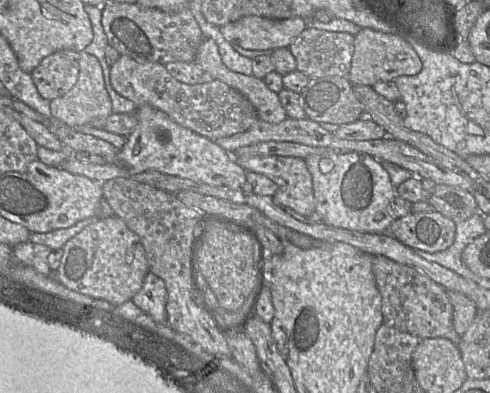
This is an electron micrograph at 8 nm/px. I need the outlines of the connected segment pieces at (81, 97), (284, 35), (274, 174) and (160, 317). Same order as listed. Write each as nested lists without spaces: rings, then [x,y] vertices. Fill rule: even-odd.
[[[84,51],[79,53],[79,75],[76,84],[63,96],[50,101],[53,118],[69,127],[91,125],[97,129],[104,127],[106,119],[112,114],[112,103],[105,88],[104,77],[98,59]]]
[[[250,15],[221,26],[220,31],[229,43],[241,48],[274,51],[288,48],[306,27],[306,20],[299,16],[276,20]]]
[[[232,154],[231,156],[247,172],[263,174],[277,185],[277,192],[273,195],[273,200],[276,204],[288,207],[305,217],[310,217],[315,212],[312,175],[304,159],[278,155],[250,158],[235,158]]]
[[[147,273],[142,288],[132,300],[154,321],[167,322],[167,289],[165,282],[154,273]]]

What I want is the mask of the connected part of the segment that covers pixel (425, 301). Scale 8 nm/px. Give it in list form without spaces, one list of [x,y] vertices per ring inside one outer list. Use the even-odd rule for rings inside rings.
[[[381,255],[373,256],[372,270],[382,296],[385,324],[421,340],[443,337],[458,346],[461,336],[454,329],[453,305],[445,288],[415,268]]]

